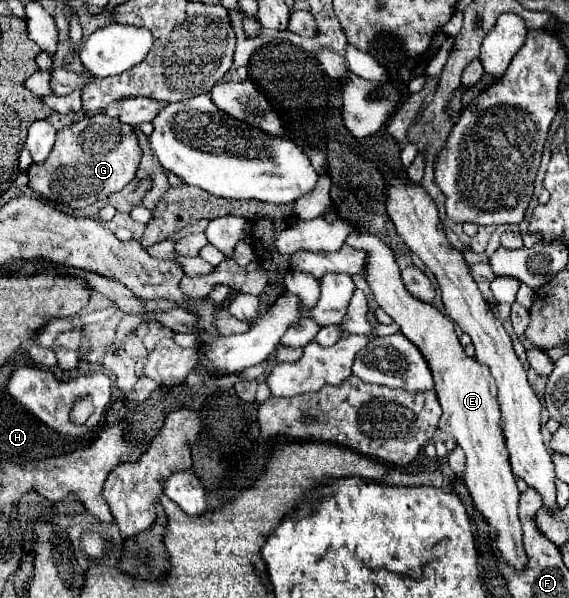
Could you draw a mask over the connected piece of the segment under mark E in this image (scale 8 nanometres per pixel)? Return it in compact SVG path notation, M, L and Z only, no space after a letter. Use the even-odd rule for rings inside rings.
M356 231L348 236L346 244L356 250L368 252L368 272L364 274L364 278L374 292L374 300L396 324L400 324L402 334L412 344L416 344L416 348L426 358L428 368L432 370L434 390L442 406L438 428L450 434L466 454L464 484L474 500L476 510L490 524L490 540L496 558L504 560L514 570L524 570L528 556L524 552L522 526L518 518L520 492L516 488L516 478L510 468L510 454L506 448L504 432L500 428L502 416L496 400L496 382L488 372L488 366L466 356L448 316L444 316L432 304L424 304L422 300L408 296L400 280L400 270L392 256L392 250L380 238L364 231Z

